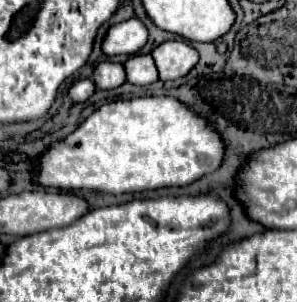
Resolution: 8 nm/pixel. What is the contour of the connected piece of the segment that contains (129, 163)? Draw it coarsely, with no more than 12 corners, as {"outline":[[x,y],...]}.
{"outline":[[167,96],[113,100],[39,154],[47,188],[187,186],[217,132]]}

